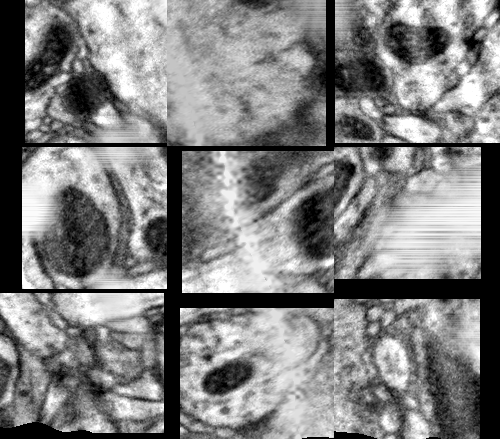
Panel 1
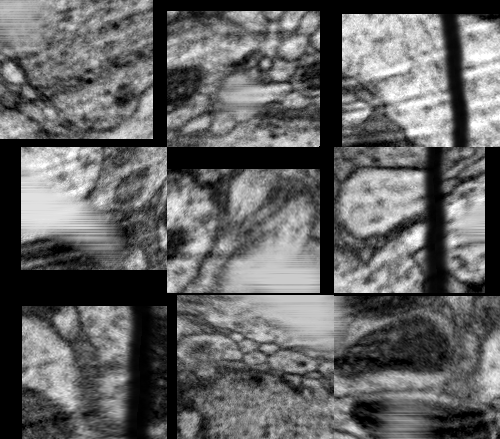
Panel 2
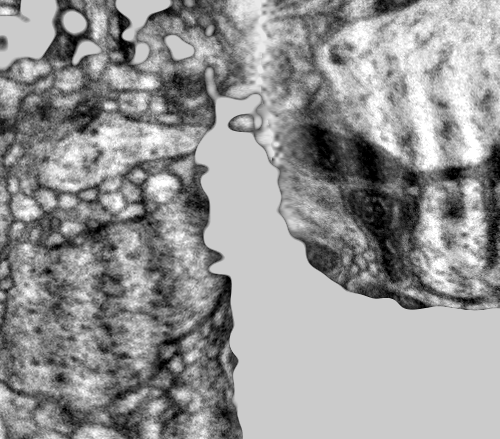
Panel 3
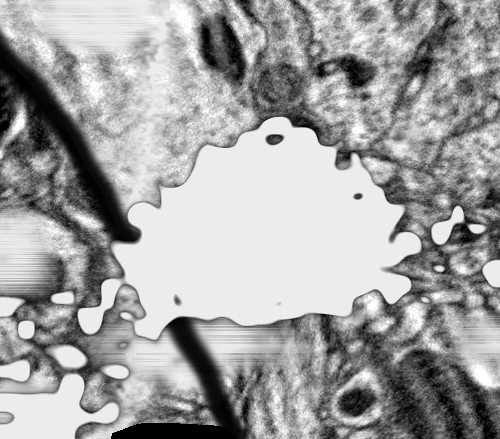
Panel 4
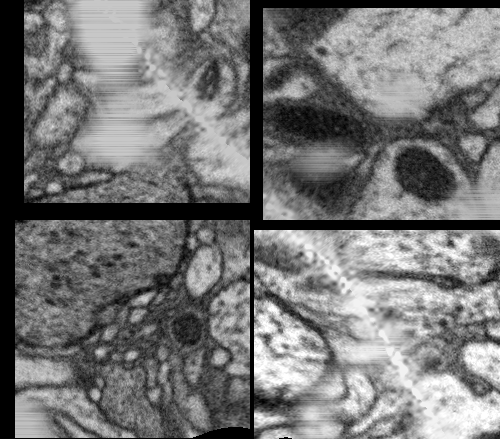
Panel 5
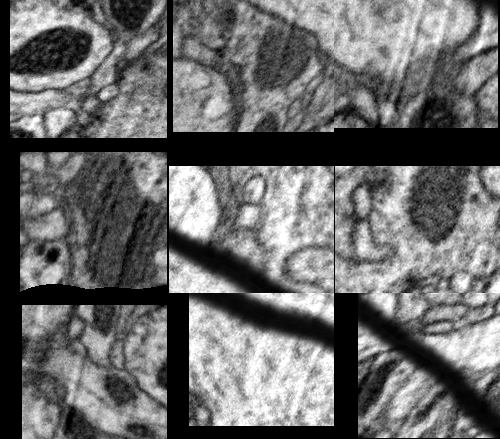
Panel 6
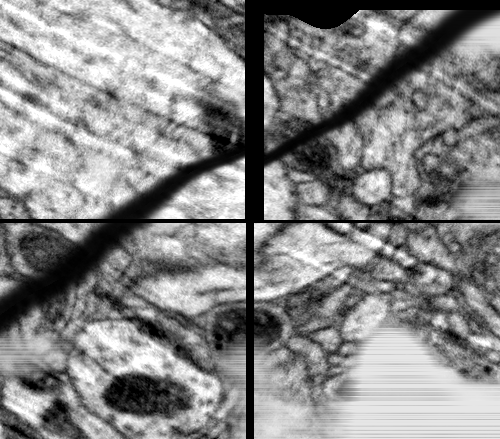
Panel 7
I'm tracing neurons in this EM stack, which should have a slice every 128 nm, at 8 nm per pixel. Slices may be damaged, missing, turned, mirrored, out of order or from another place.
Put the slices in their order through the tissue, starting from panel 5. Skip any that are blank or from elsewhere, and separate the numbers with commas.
5, 3, 2, 1, 4, 7, 6

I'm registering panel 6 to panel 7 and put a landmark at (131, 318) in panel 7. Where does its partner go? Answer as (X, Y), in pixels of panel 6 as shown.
(338, 108)

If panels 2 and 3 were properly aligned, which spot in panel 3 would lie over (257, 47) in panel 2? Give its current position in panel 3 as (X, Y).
(117, 23)

